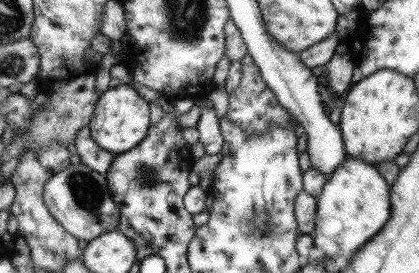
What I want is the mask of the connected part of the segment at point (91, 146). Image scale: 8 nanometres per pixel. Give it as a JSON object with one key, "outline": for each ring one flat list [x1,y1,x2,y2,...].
{"outline":[[83,126,74,143,82,163,100,174,105,175,108,172,115,155,96,144,96,141,91,137,90,129]]}

